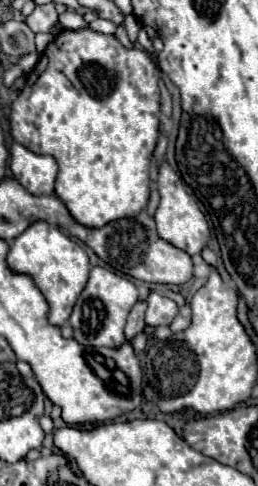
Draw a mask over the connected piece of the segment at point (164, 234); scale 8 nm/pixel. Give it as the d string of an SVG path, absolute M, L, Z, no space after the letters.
M161 162L159 170L157 170L155 184L157 184L159 196L161 196L161 202L159 202L159 208L157 208L157 214L155 214L157 234L163 240L171 242L173 246L185 250L191 256L199 254L201 248L209 242L209 226L207 226L207 220L205 220L203 212L199 210L197 202L187 194L185 184L181 182L181 176L167 162Z

